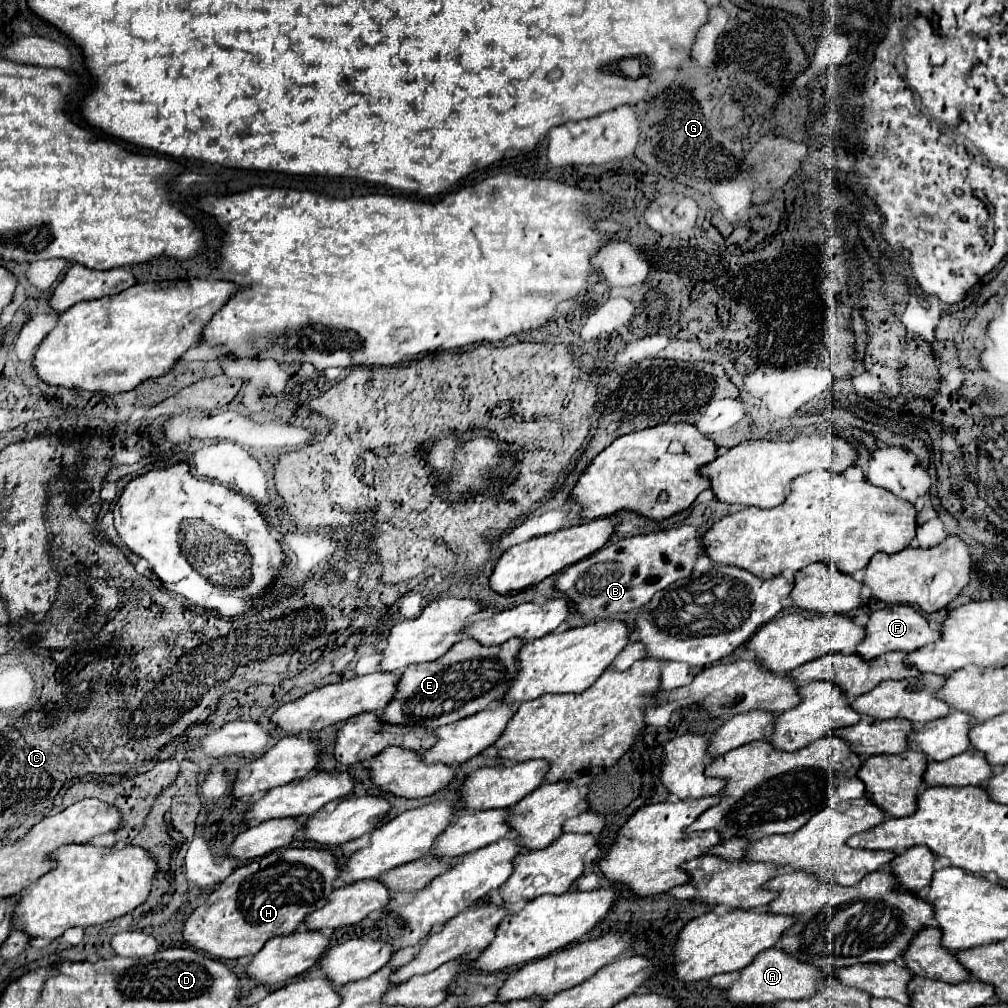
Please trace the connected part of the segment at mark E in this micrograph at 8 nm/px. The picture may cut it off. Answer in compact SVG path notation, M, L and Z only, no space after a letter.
M462 638L442 658L408 666L400 678L398 694L382 712L382 720L440 728L494 706L494 700L502 700L510 682L518 676L518 650L522 644L522 638L510 638L500 646L482 646L474 638Z

